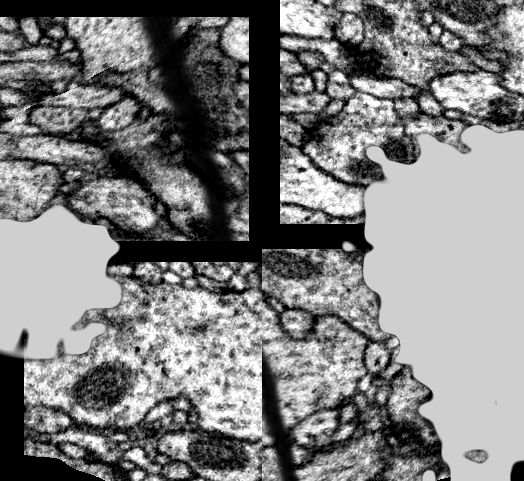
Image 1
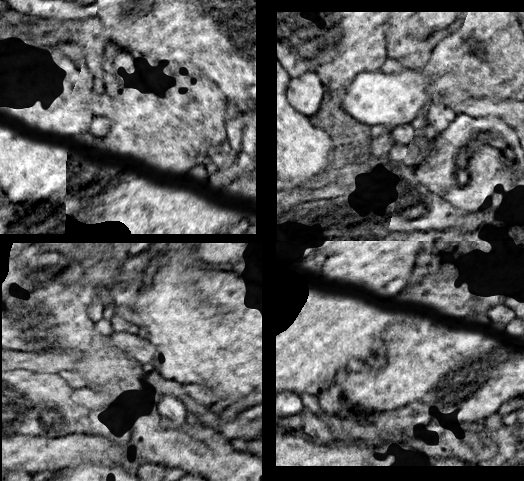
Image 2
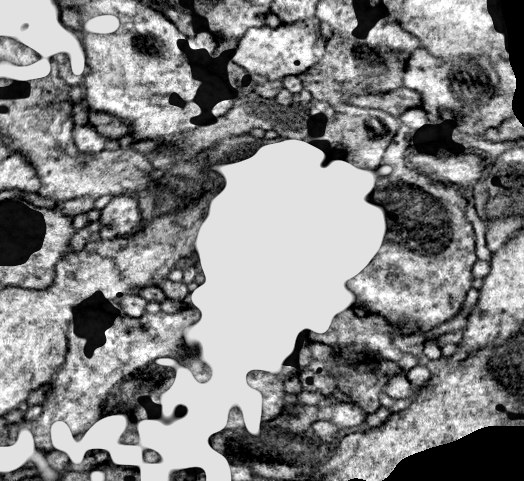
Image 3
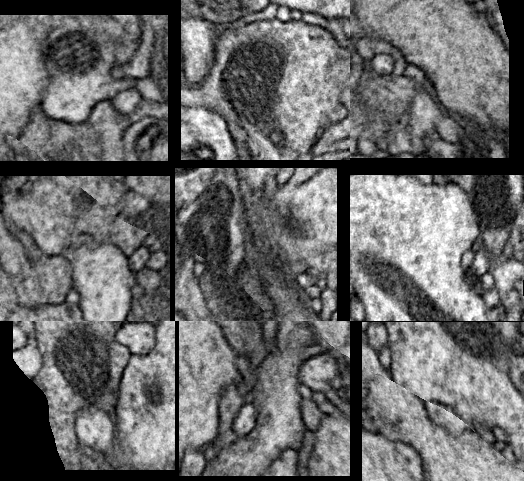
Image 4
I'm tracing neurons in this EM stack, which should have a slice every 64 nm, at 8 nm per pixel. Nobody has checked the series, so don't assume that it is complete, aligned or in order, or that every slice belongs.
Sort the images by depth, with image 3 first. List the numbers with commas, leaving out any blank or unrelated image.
3, 4, 2, 1

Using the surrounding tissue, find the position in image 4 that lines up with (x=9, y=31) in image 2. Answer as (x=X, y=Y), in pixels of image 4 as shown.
(x=265, y=257)

